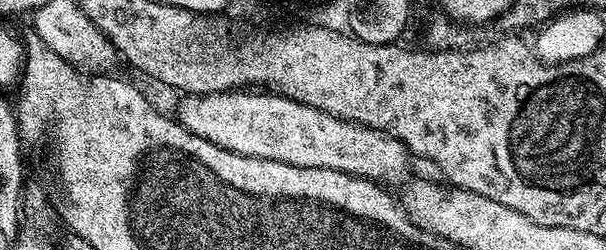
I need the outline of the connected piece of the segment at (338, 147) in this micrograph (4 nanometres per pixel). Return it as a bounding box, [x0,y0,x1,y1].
[177,91,408,183]

